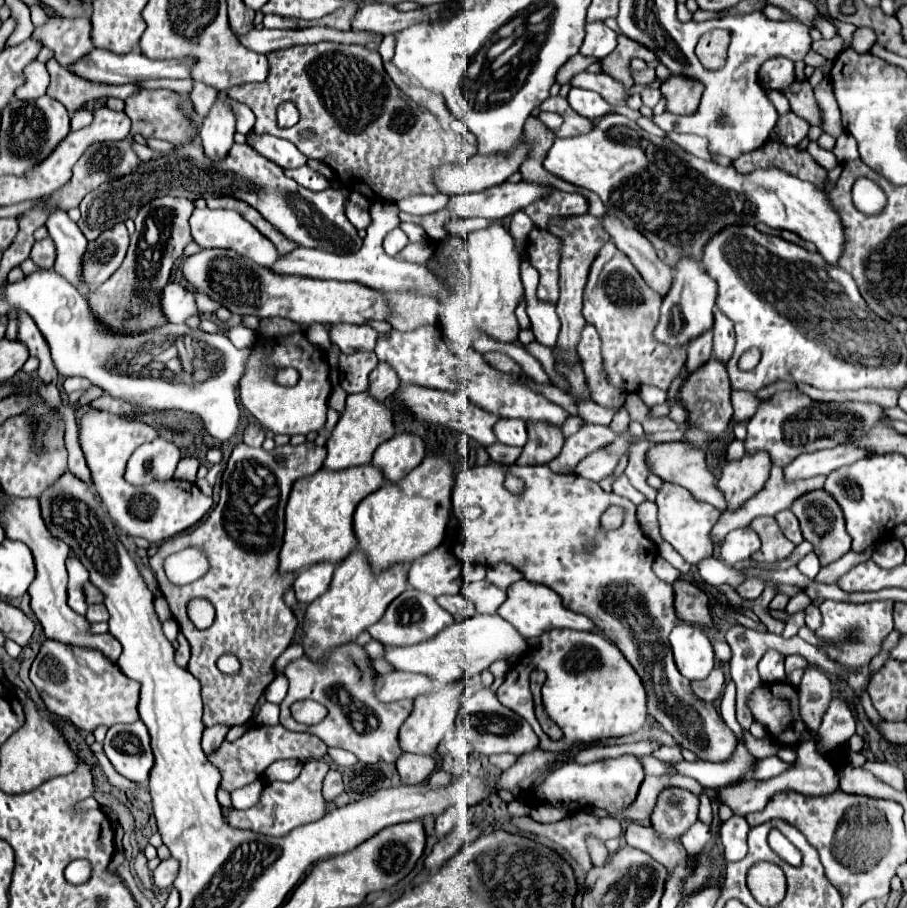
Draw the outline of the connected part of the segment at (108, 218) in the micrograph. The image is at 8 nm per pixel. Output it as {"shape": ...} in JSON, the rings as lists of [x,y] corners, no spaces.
{"shape":[[[199,137],[175,147],[167,155],[155,155],[151,161],[139,163],[139,167],[127,177],[99,185],[81,201],[81,219],[77,225],[87,241],[93,241],[105,229],[111,229],[121,221],[135,219],[143,205],[163,195],[187,197],[191,201],[199,197],[207,199],[211,195],[235,197],[257,209],[271,225],[275,225],[285,237],[297,241],[301,247],[315,247],[331,253],[353,253],[361,247],[357,229],[345,217],[345,203],[349,199],[347,189],[327,189],[319,193],[309,191],[287,177],[283,167],[265,159],[247,143],[235,143],[223,161],[209,161],[203,155]]]}

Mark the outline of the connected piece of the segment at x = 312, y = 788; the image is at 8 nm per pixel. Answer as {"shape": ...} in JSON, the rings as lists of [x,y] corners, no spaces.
{"shape":[[[307,761],[303,765],[301,775],[295,781],[291,781],[291,783],[273,781],[273,783],[265,785],[259,801],[253,807],[249,807],[245,811],[229,809],[225,813],[225,823],[235,829],[249,829],[249,831],[255,831],[261,835],[283,837],[299,825],[307,825],[307,823],[321,819],[327,809],[327,803],[321,795],[321,783],[323,783],[327,771],[329,771],[329,765],[325,761]]]}

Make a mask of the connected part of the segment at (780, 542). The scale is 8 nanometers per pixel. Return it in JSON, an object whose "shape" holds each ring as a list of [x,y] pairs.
{"shape":[[[757,517],[751,521],[749,527],[761,539],[761,549],[757,551],[757,555],[753,555],[755,561],[759,561],[759,559],[787,559],[793,553],[795,545],[791,541],[787,541],[787,537],[779,531],[773,517]]]}

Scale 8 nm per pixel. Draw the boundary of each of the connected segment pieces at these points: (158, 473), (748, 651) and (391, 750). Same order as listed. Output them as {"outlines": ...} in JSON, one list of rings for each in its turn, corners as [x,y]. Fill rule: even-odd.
{"outlines":[[[[157,437],[151,443],[137,447],[127,463],[125,479],[131,485],[147,485],[153,481],[169,481],[177,469],[181,451],[171,441]]],[[[731,625],[731,627],[725,629],[725,641],[727,641],[727,645],[731,647],[731,653],[733,653],[729,665],[731,665],[731,679],[733,679],[735,685],[737,685],[737,721],[741,723],[743,729],[749,729],[751,723],[753,723],[751,711],[747,709],[747,697],[749,697],[749,693],[751,693],[753,689],[757,689],[757,687],[761,685],[761,677],[759,677],[759,673],[757,673],[757,663],[759,663],[759,659],[763,657],[763,653],[765,653],[767,649],[777,649],[777,651],[781,651],[781,653],[785,653],[785,655],[793,655],[793,653],[803,655],[811,665],[819,667],[823,673],[831,673],[831,675],[835,675],[837,679],[845,681],[845,683],[853,689],[853,693],[855,693],[857,697],[861,697],[861,693],[867,689],[867,683],[869,683],[869,679],[871,679],[871,665],[863,665],[863,667],[859,667],[859,669],[855,669],[855,671],[851,671],[851,669],[847,671],[845,665],[841,665],[841,663],[829,659],[823,649],[817,649],[817,647],[805,643],[799,635],[791,637],[791,639],[783,639],[783,637],[779,637],[779,635],[773,635],[773,633],[761,633],[761,631],[753,631],[753,629],[741,627],[741,625]]],[[[347,643],[341,647],[331,649],[325,655],[323,663],[313,663],[307,655],[291,661],[285,667],[285,677],[289,679],[289,691],[287,697],[281,701],[281,725],[291,731],[305,731],[311,735],[317,735],[327,747],[341,747],[345,751],[351,751],[361,763],[395,763],[395,759],[401,753],[399,747],[399,727],[409,717],[413,709],[411,699],[395,701],[395,703],[379,703],[373,695],[373,683],[375,683],[375,669],[371,667],[371,659],[363,651],[361,645]],[[301,699],[313,699],[327,707],[327,717],[317,725],[303,725],[297,723],[291,713],[289,705]]]]}

